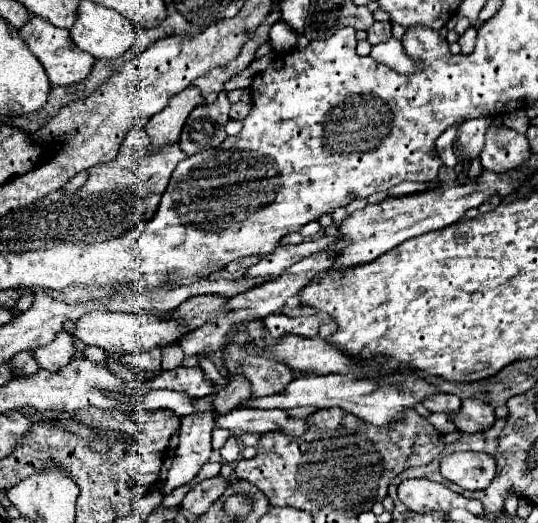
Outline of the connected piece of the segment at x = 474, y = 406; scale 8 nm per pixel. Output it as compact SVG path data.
M464 399L462 409L456 415L452 415L452 419L456 423L456 429L460 429L462 433L480 433L494 425L496 415L494 407L490 407L488 403Z

